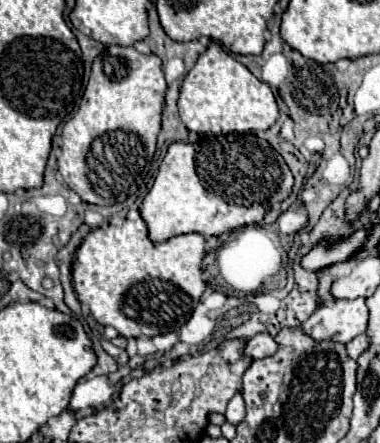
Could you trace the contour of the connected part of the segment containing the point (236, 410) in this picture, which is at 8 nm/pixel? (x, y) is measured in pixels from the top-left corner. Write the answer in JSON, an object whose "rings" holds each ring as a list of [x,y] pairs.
{"rings":[[[237,392],[237,394],[231,398],[229,406],[227,406],[225,418],[227,418],[227,422],[231,422],[231,424],[237,426],[237,424],[243,420],[243,416],[245,416],[245,400],[243,400],[243,394]]]}

